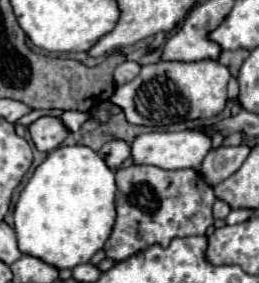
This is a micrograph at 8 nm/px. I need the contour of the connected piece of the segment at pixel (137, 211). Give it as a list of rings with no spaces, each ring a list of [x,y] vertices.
[[[154,165],[122,167],[116,171],[116,223],[104,245],[104,253],[112,261],[124,261],[154,243],[166,247],[176,237],[204,235],[214,223],[214,201],[212,187],[194,169],[166,171]]]

